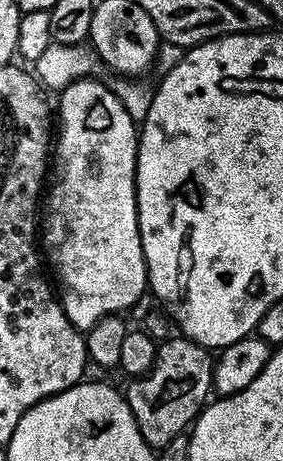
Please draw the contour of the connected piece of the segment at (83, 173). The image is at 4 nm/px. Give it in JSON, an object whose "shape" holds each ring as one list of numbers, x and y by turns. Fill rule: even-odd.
{"shape":[[83,79,71,82,61,90,56,105,56,144,52,149,52,172,48,177,48,192,44,197,44,212,40,217,40,249,45,260,54,268,53,276,62,280,62,285,67,293,61,294,62,309,68,315,68,319,79,331,88,331,100,320,101,317,121,314,128,311,136,299,147,292,148,282,146,279,146,260,142,255,140,243,140,231,138,230,138,195,136,192,136,170,138,167,138,142,136,140,136,122,129,117,123,98,117,97,110,89,105,89,98,81]]}

